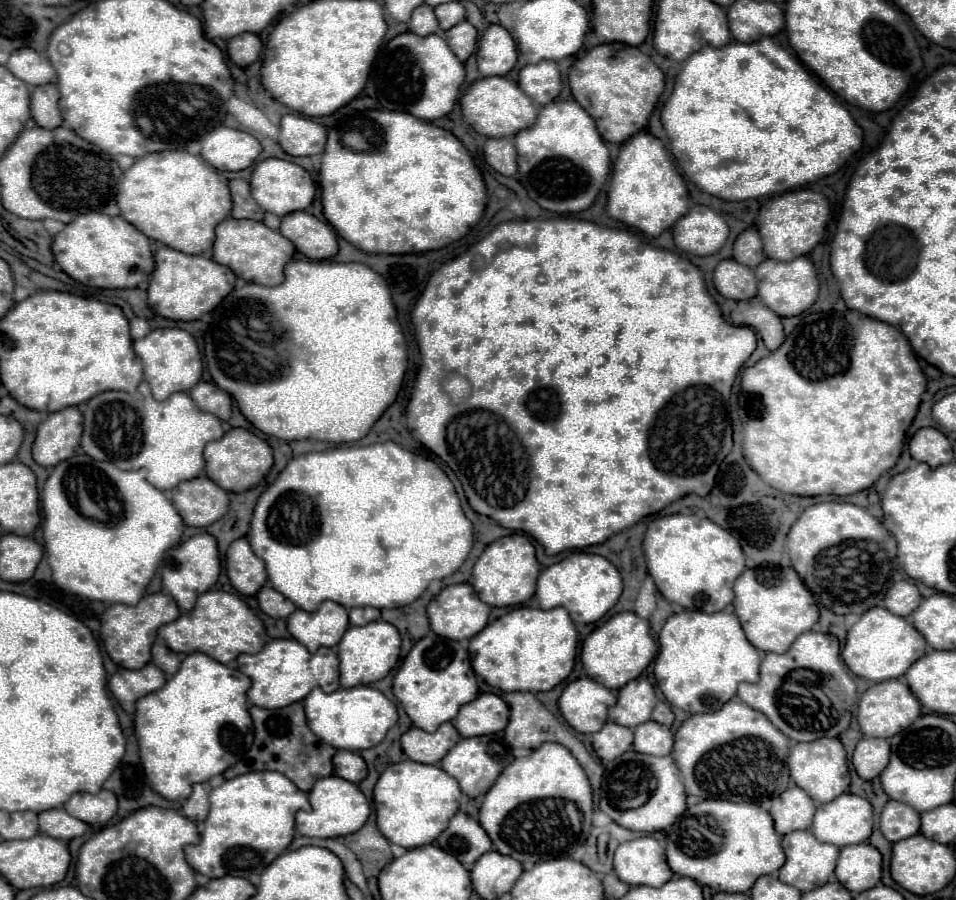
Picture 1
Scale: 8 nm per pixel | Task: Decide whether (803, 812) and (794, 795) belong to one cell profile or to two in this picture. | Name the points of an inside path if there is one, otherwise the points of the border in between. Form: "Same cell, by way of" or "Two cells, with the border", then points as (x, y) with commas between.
Same cell, by way of (804, 805)

